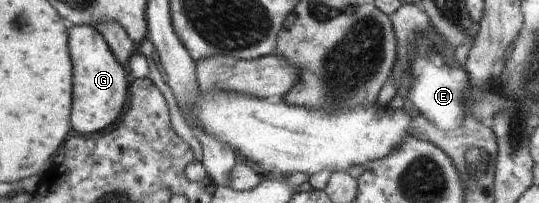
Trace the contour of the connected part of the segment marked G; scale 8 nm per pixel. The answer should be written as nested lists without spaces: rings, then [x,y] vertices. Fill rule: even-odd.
[[[73,24],[68,30],[68,47],[73,56],[73,128],[81,135],[110,127],[126,103],[129,83],[126,71],[109,47],[105,36],[94,26]]]

